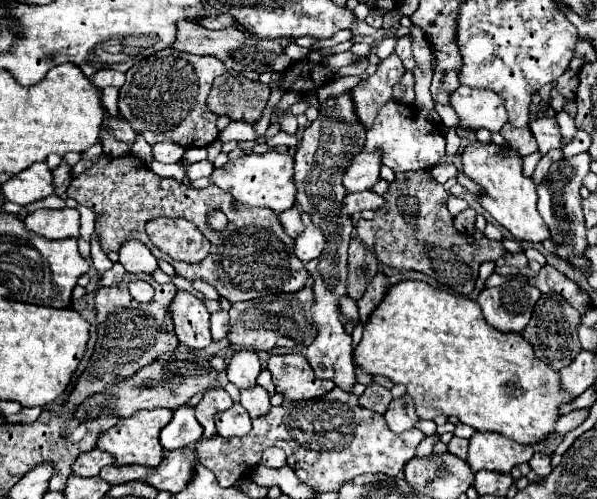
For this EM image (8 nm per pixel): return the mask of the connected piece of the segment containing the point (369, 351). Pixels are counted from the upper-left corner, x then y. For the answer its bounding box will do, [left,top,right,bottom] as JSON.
[353,279,571,445]

